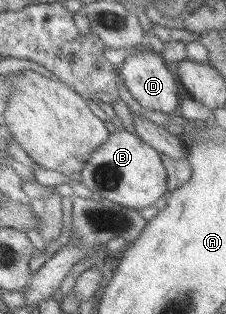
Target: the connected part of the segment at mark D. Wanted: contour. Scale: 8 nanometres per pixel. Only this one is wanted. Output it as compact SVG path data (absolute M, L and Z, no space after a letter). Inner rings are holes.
M137 51L134 55L127 56L119 70L121 83L126 87L128 94L146 110L155 110L166 115L171 114L178 106L178 88L174 76L166 69L160 55L154 51Z

